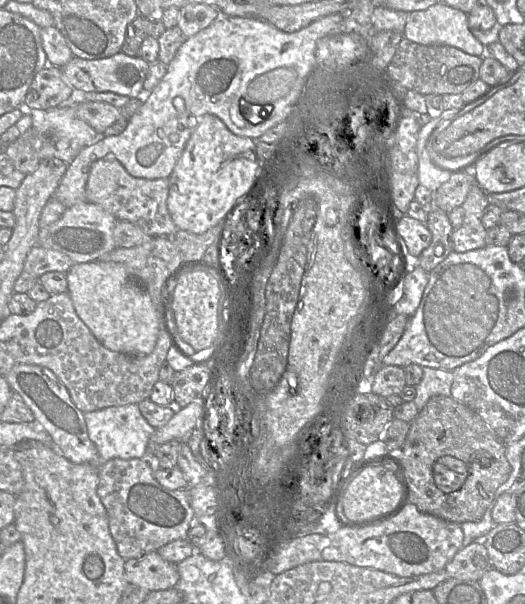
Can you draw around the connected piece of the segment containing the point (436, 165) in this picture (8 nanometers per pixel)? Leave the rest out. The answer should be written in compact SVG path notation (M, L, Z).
M428 107L430 120L421 126L417 140L417 154L419 157L418 179L419 184L430 189L433 193L447 182L454 170L454 161L449 161L438 155L433 149L428 149L428 142L432 138L432 131L444 120L453 122L466 113L462 109L433 109Z

